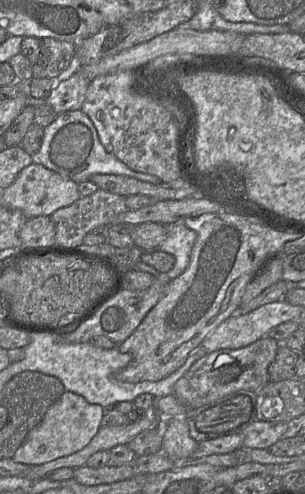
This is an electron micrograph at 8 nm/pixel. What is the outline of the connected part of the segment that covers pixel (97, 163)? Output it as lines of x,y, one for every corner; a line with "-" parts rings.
81,109
58,114
56,119
44,128
41,147
31,156
33,163
41,164
77,184
90,180
96,174
125,175
153,184
162,183
157,176
132,170
107,151
99,139
93,122

